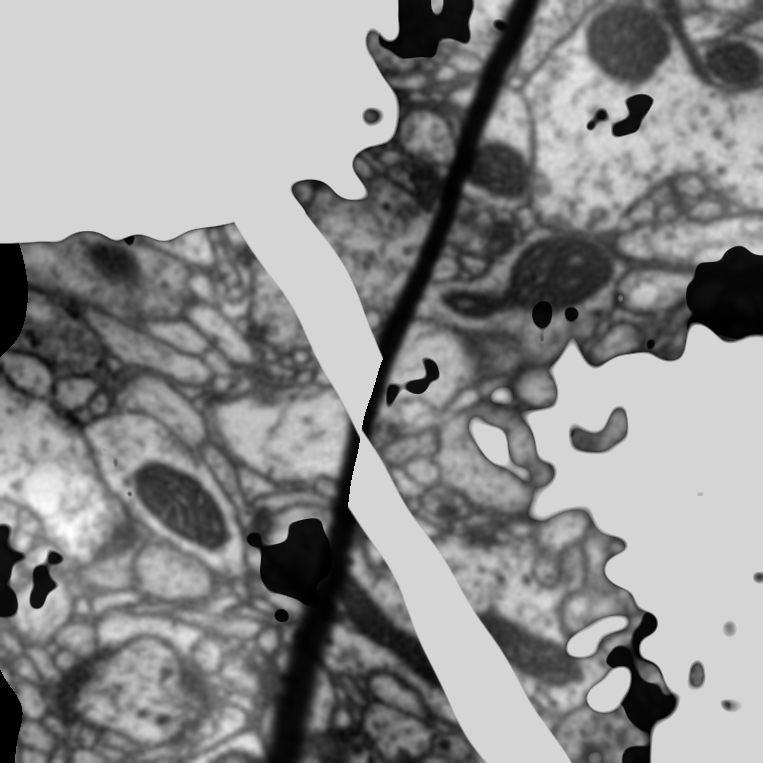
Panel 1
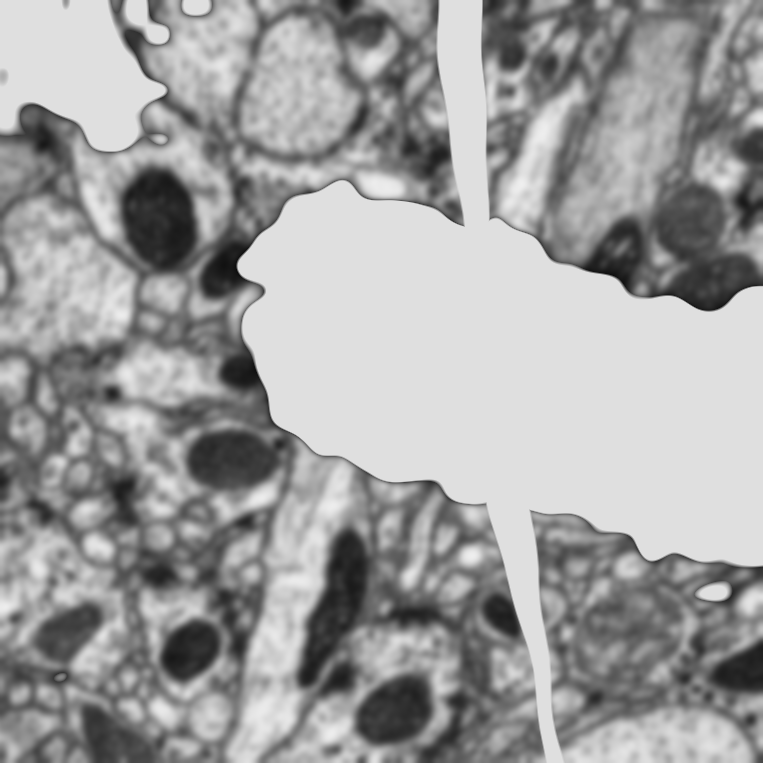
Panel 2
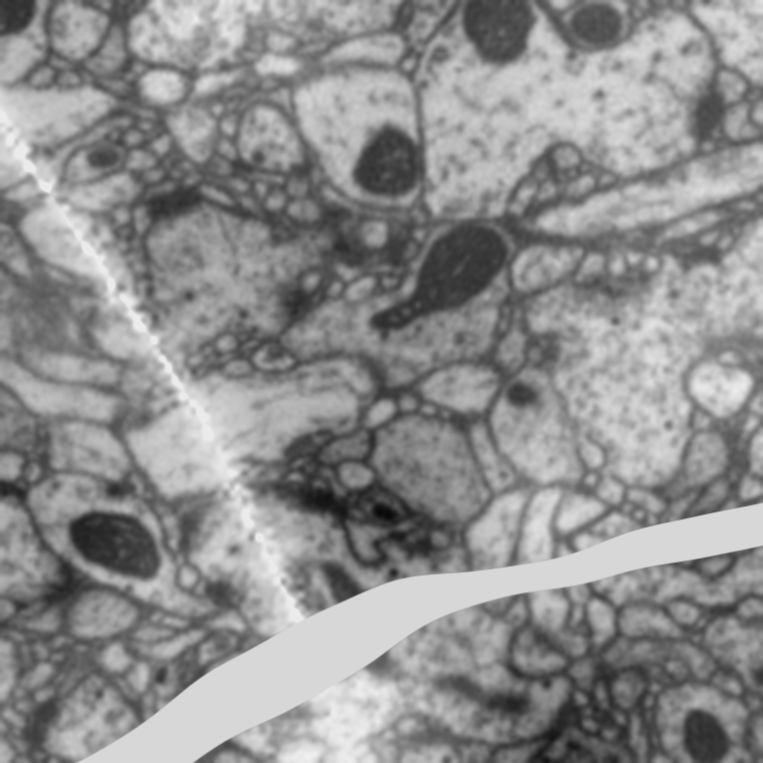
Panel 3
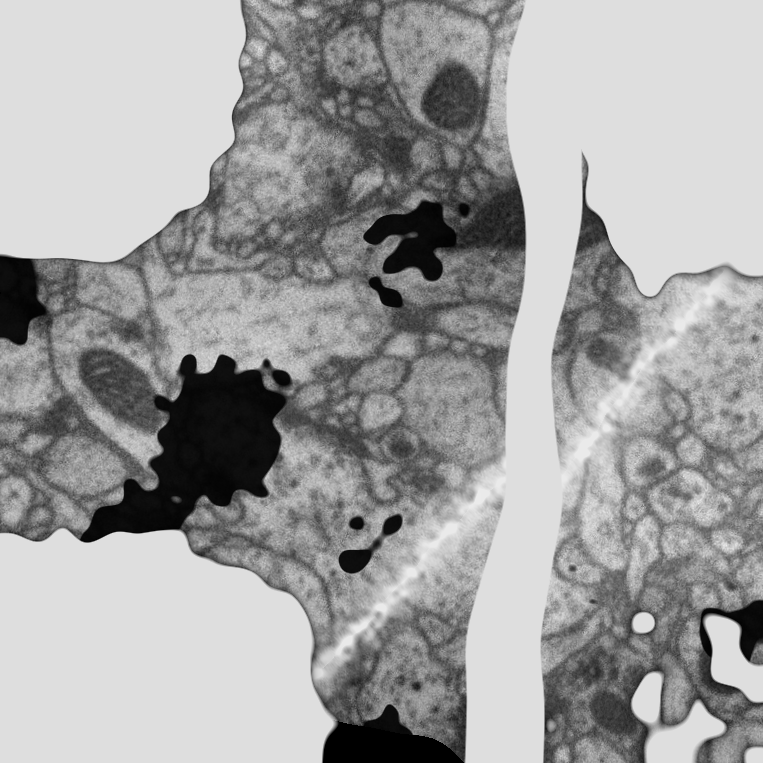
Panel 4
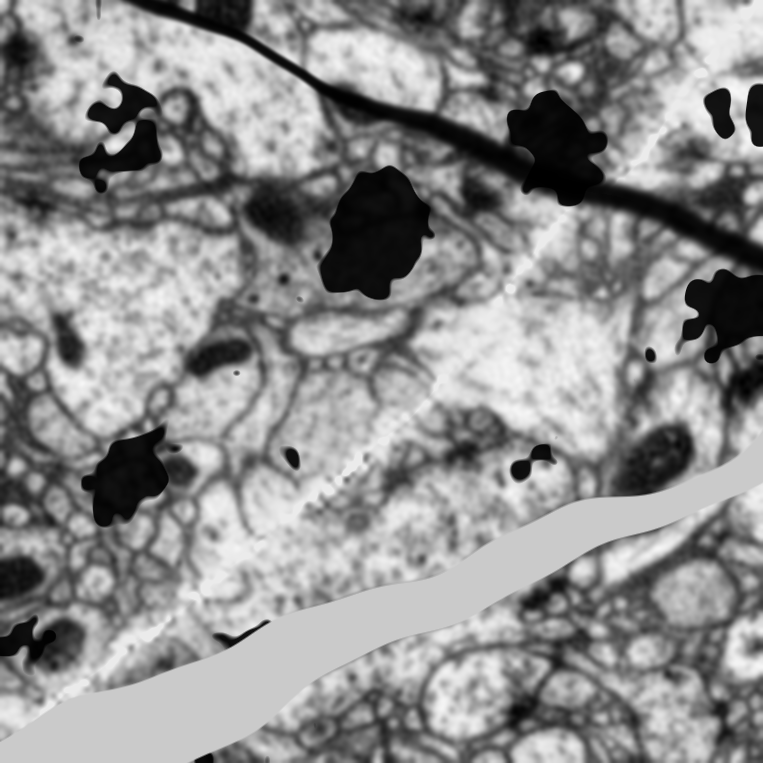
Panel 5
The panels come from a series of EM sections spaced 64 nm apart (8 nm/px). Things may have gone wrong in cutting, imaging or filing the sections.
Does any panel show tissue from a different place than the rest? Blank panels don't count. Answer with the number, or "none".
2

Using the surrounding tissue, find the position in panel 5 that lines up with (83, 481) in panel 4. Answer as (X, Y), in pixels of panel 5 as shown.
(684, 611)

